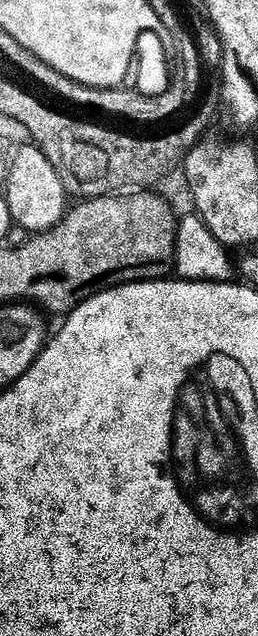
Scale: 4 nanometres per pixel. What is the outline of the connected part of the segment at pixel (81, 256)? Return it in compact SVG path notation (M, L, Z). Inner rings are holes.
M132 193L129 199L105 197L77 202L80 204L77 207L75 204L57 227L33 234L26 241L26 301L39 305L45 312L67 313L77 303L84 302L89 289L165 278L174 267L178 215L162 196L152 194L156 193Z

